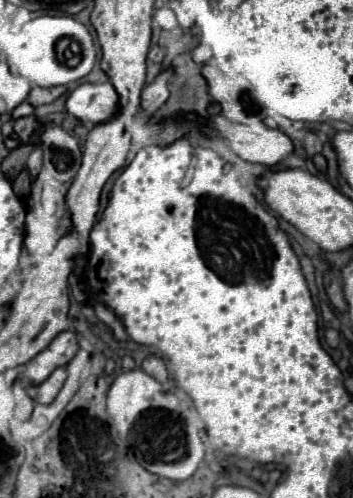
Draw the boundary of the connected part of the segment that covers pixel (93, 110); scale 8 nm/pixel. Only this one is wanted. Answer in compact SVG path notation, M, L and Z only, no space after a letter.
M111 82L81 84L69 94L67 112L79 120L103 124L119 112L119 96Z

